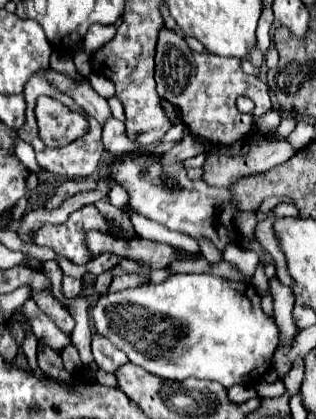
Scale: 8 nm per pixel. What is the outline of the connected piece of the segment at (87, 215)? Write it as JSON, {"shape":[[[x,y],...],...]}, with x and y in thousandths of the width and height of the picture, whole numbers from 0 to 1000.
{"shape":[[[301,489],[256,494],[218,513],[199,537],[142,537],[123,547],[123,585],[168,594],[174,604],[212,613],[244,632],[269,632],[288,618],[288,604],[269,589],[269,551],[307,547],[339,551],[332,518],[307,504]]]}

